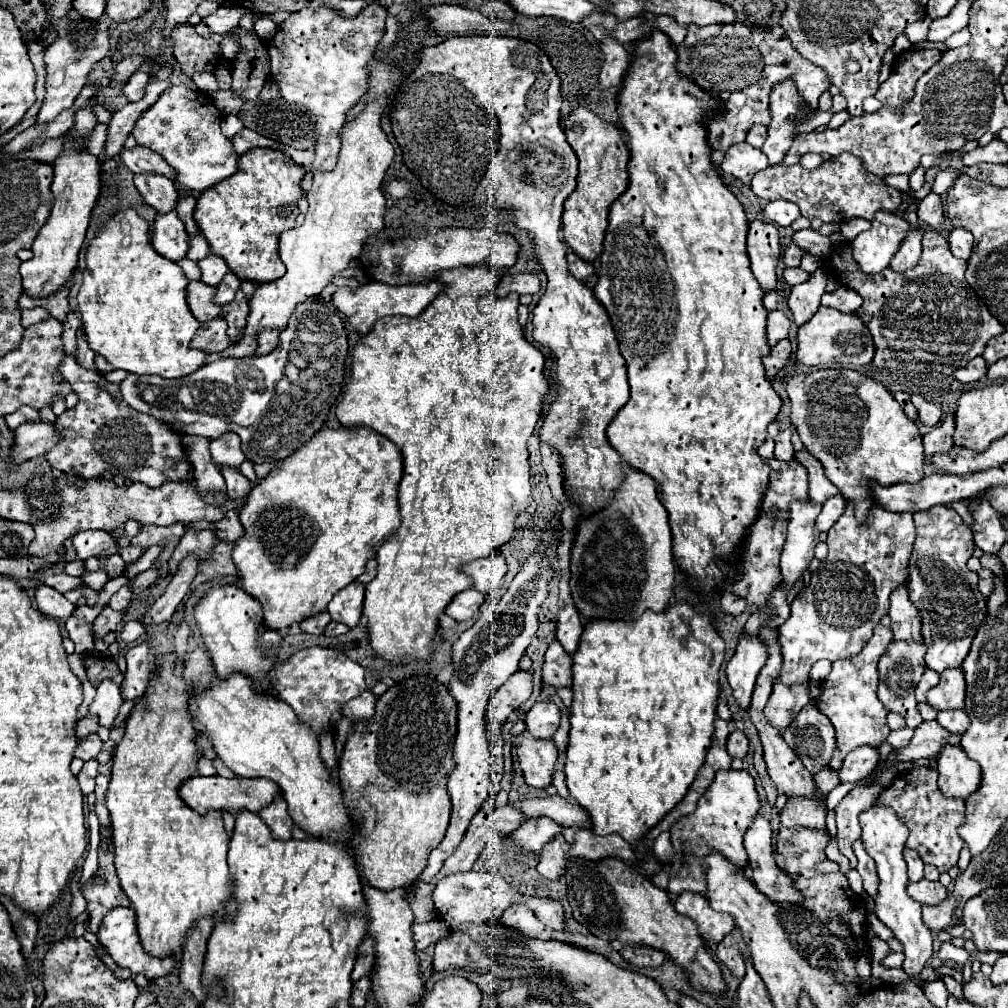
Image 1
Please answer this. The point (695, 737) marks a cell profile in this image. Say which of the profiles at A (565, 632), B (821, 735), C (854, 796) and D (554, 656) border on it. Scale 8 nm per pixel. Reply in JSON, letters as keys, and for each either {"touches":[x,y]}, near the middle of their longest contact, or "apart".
{"A":{"touches":[579,638]},"B":"apart","C":"apart","D":{"touches":[571,670]}}

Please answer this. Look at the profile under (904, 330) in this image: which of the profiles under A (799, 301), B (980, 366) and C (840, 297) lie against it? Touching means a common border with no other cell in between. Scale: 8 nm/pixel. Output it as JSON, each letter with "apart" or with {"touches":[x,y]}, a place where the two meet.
{"A":{"touches":[824,271]},"B":{"touches":[968,362]},"C":{"touches":[856,293]}}

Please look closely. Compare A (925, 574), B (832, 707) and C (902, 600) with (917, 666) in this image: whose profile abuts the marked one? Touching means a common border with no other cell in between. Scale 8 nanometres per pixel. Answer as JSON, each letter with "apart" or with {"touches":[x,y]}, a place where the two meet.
{"A":{"touches":[925,653]},"B":{"touches":[878,679]},"C":{"touches":[907,641]}}

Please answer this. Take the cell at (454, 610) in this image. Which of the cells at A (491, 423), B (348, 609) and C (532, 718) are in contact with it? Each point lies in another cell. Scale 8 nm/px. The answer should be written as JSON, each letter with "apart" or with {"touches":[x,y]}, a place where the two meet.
{"A":{"touches":[454,597]},"B":"apart","C":"apart"}

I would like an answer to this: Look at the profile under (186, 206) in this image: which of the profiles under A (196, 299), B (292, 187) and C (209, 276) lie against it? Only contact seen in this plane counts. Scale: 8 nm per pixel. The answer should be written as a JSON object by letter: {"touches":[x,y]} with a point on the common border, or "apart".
{"A":"apart","B":{"touches":[192,214]},"C":"apart"}

